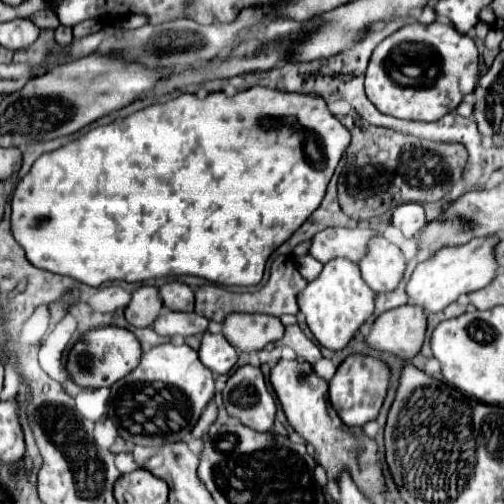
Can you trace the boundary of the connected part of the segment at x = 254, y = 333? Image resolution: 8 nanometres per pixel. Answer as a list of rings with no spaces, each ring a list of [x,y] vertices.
[[[233,313],[225,317],[223,335],[225,339],[245,351],[261,351],[265,345],[275,343],[283,337],[285,327],[277,317],[271,315],[249,315],[249,313]]]

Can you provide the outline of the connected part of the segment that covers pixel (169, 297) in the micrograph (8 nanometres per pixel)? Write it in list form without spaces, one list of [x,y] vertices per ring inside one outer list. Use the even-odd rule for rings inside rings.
[[[181,281],[165,283],[159,289],[159,295],[163,299],[163,305],[169,307],[171,311],[193,311],[193,305],[195,305],[193,291],[189,289],[189,285]]]

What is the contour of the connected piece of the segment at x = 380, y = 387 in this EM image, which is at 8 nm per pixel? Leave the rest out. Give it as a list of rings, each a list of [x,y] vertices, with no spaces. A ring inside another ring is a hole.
[[[361,353],[349,355],[337,367],[337,373],[329,381],[329,401],[345,425],[363,427],[367,421],[379,415],[379,409],[389,389],[389,379],[391,379],[391,369],[385,361]]]

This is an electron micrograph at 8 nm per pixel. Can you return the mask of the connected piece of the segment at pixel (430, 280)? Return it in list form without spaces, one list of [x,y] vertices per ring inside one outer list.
[[[499,235],[477,237],[465,245],[443,247],[427,261],[421,261],[407,283],[409,303],[423,307],[427,313],[437,313],[443,311],[453,301],[457,301],[459,295],[487,287],[499,269],[495,259],[495,247],[499,241],[501,241]]]

